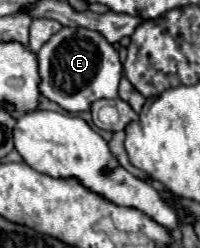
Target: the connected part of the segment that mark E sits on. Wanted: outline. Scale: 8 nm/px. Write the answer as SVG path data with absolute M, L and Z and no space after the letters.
M63 26L39 50L39 74L39 88L47 100L57 102L69 112L83 112L89 110L95 100L117 98L123 66L119 52L105 40L103 34L81 26Z

